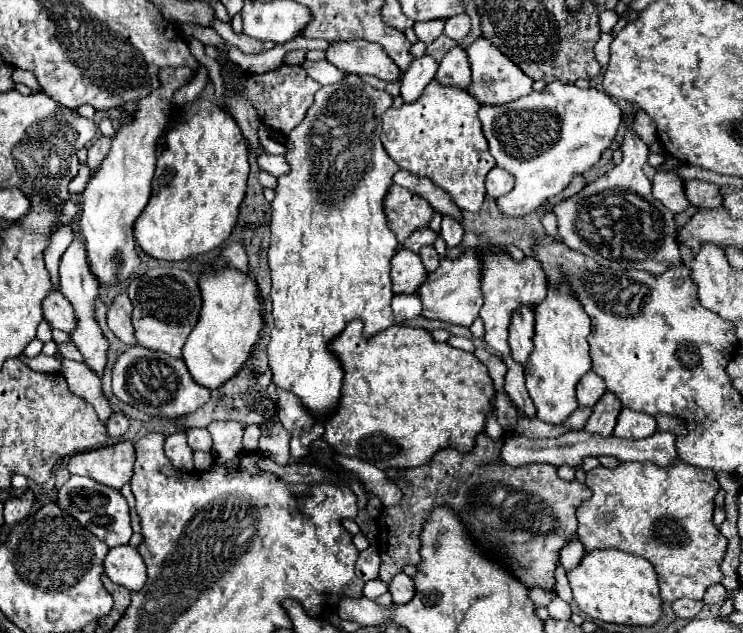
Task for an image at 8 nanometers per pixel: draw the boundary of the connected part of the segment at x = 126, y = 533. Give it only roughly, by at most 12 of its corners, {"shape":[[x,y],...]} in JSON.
{"shape":[[86,476],[58,492],[60,506],[108,548],[128,544],[124,496]]}

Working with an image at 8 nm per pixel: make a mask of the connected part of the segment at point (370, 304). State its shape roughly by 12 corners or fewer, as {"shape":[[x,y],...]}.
{"shape":[[318,90],[272,202],[276,386],[318,418],[328,340],[394,326],[388,92]]}

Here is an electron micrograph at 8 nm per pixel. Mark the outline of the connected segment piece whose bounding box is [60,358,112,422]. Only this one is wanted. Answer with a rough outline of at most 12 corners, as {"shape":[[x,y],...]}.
{"shape":[[64,358],[60,374],[102,422],[110,418],[100,380],[84,362]]}

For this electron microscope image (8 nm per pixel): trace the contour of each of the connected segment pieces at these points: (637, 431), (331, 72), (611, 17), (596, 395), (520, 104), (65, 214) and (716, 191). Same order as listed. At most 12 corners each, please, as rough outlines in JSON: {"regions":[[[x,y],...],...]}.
{"regions":[[[622,408],[614,436],[640,440],[658,424],[650,414]],[[328,60],[310,62],[304,70],[322,86],[340,82],[346,74]],[[602,10],[598,14],[600,32],[610,32],[618,14],[610,10]],[[588,372],[576,388],[578,406],[592,408],[606,392],[604,380]],[[558,80],[480,106],[498,198],[524,216],[616,138],[620,108]],[[66,201],[60,210],[62,222],[68,222],[82,207],[74,201]],[[686,180],[690,204],[718,208],[724,202],[720,186],[706,180]]]}

